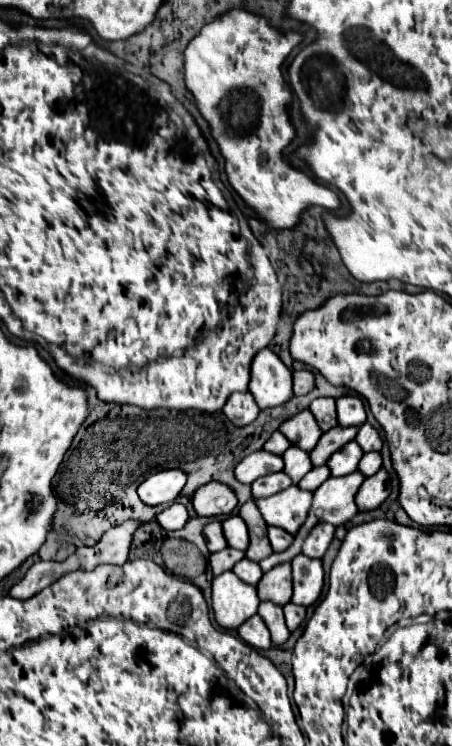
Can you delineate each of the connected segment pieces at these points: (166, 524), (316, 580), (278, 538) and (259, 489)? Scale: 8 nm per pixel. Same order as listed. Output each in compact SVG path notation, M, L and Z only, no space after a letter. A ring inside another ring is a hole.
M176 502L170 508L166 508L162 514L158 514L156 520L162 524L164 530L180 530L188 522L188 510L184 504Z
M304 554L292 560L292 576L294 576L294 596L292 602L300 606L314 604L324 588L324 568L322 560L308 558Z
M268 526L268 538L270 538L274 552L284 552L292 544L292 536L276 526Z
M274 472L274 474L268 474L264 478L258 478L256 482L252 482L252 496L258 500L258 498L268 498L276 492L282 492L286 490L288 486L292 486L292 480L286 472Z

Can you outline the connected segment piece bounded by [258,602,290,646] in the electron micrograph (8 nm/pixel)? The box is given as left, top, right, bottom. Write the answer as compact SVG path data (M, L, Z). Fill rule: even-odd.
M262 602L258 608L258 614L262 616L264 624L268 626L268 630L272 634L272 644L282 646L290 638L290 630L286 628L282 608L278 604L272 604L272 602Z

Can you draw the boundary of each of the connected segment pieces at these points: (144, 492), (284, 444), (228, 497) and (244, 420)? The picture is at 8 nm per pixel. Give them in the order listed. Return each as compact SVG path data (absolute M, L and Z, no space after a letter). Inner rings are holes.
M180 468L156 472L138 486L138 496L148 506L166 504L166 502L172 502L180 494L186 480L188 480L188 474Z
M274 432L274 434L268 438L268 442L264 444L264 450L274 452L274 454L284 454L290 446L292 446L290 440L288 440L282 432Z
M208 482L194 492L192 504L198 516L222 516L232 514L238 500L230 486L222 482Z
M236 392L228 398L228 404L222 408L222 412L228 416L232 424L246 426L258 418L260 408L250 392Z

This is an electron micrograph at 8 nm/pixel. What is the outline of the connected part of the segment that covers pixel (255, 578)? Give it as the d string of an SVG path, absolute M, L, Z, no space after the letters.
M248 558L240 560L240 564L236 564L236 568L232 568L232 570L240 580L244 580L246 584L252 584L252 586L256 586L262 578L262 568Z

